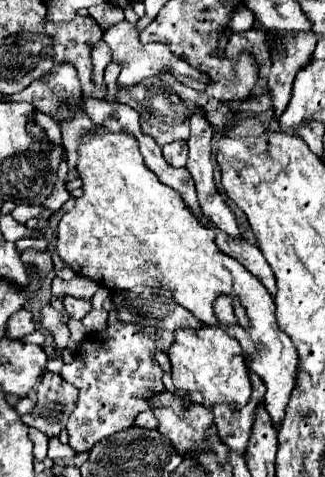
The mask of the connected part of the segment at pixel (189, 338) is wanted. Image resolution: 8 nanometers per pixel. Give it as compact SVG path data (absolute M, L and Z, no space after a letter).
M221 295L215 301L215 317L219 319L219 325L203 323L199 329L175 329L175 341L169 349L171 379L177 391L201 391L205 407L213 407L217 403L237 403L237 407L243 407L251 397L251 383L239 342L225 333L229 325L237 323L231 297Z

